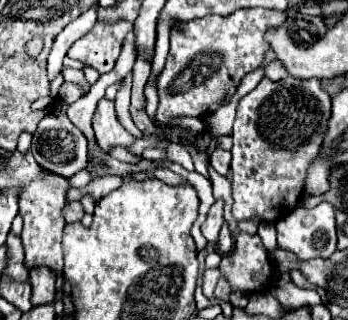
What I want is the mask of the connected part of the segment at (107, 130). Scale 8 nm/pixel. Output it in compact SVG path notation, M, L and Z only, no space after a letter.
M103 98L101 102L97 102L97 110L93 116L93 128L95 128L97 142L103 150L109 150L111 146L127 148L129 144L135 142L135 138L119 124L111 100Z

